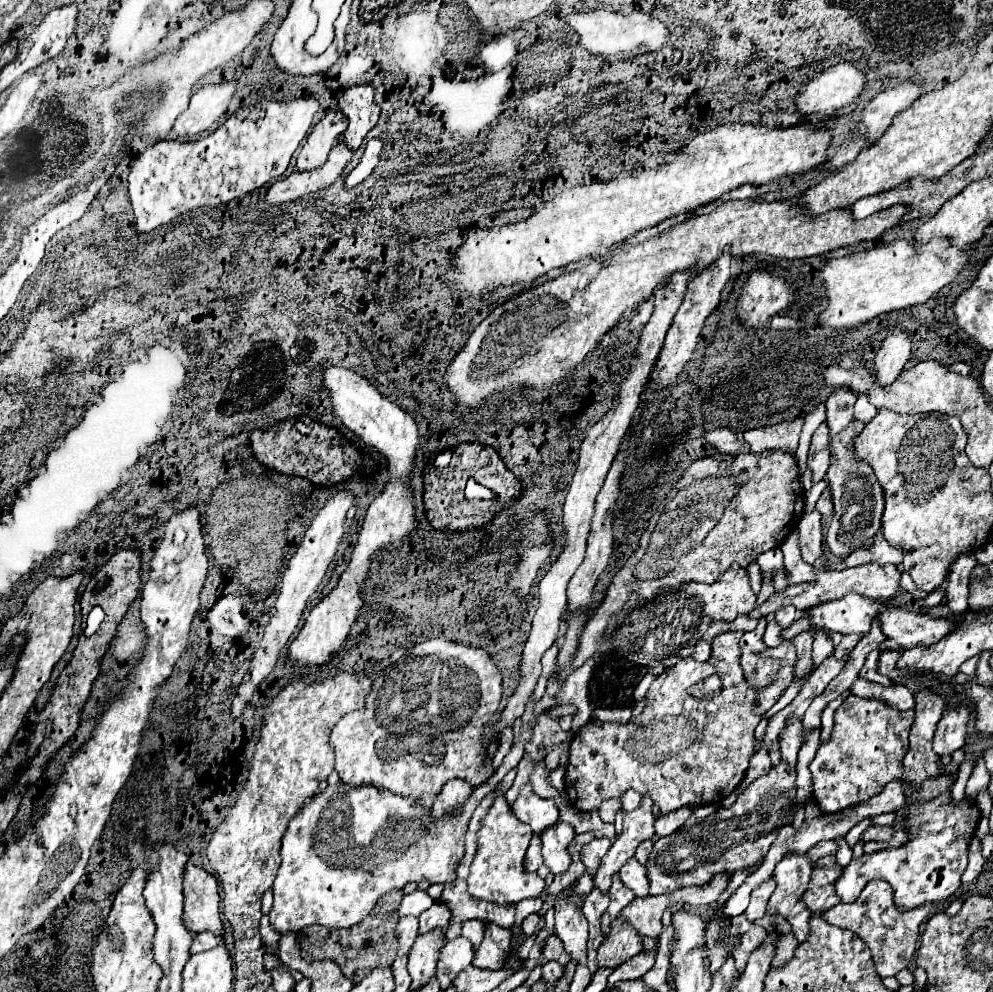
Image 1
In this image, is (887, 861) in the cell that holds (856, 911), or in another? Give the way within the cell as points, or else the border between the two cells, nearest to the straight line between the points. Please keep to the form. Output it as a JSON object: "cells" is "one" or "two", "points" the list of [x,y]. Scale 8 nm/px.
{"cells":"two","points":[[841,902],[851,904],[861,895],[867,882],[874,879],[885,879],[891,885],[894,901],[899,908],[910,910],[918,905],[925,904]]}

